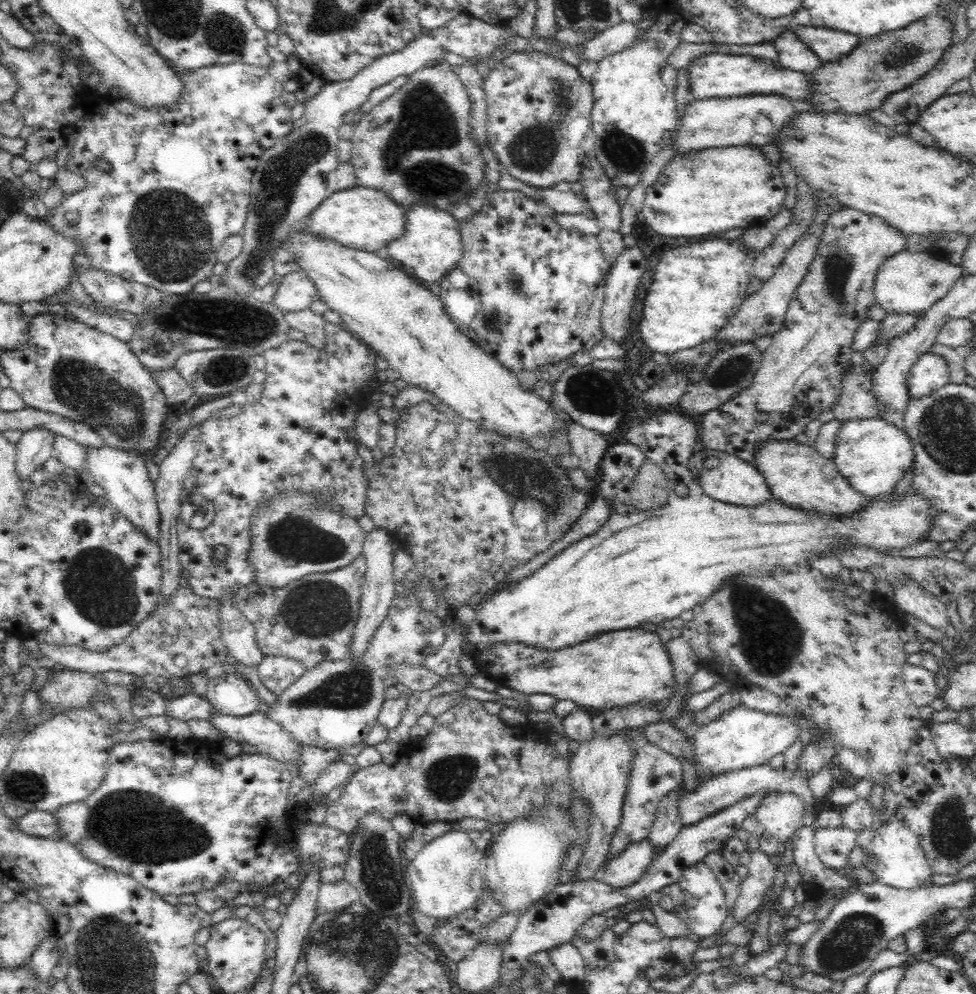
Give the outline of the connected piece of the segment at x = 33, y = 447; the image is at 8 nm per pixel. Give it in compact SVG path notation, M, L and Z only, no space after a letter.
M36 426L27 430L16 443L16 469L18 477L24 479L44 465L55 453L54 440L57 435L46 426Z

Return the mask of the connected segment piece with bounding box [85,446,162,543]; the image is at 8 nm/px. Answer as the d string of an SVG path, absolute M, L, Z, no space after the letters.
M122 448L90 449L85 472L95 478L95 483L104 488L105 499L117 510L144 539L159 543L161 540L161 520L158 503L155 499L154 485L148 477L147 466L135 450Z

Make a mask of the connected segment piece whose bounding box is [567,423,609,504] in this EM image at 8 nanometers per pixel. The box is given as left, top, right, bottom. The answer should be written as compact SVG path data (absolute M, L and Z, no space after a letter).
M576 423L571 424L567 434L572 452L580 459L580 470L584 477L593 482L593 488L584 490L587 498L592 500L598 495L597 486L601 463L609 446L600 433L586 430Z

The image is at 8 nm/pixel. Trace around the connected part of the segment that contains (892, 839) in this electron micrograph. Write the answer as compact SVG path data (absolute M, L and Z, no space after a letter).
M888 816L883 823L880 823L874 830L872 839L863 848L863 852L862 864L879 879L879 883L900 889L934 886L930 881L932 869L921 849L918 835L898 819Z

